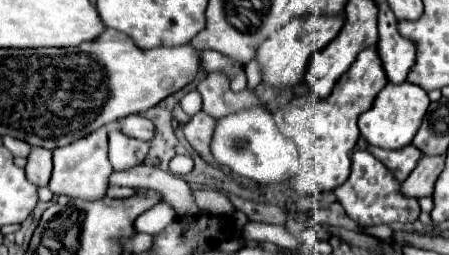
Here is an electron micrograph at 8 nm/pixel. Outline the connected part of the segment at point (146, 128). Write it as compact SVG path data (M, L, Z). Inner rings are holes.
M131 114L131 116L123 118L121 120L121 130L129 138L137 138L137 140L143 140L143 142L151 142L153 136L155 136L155 128L153 128L151 120L147 120L139 114Z

